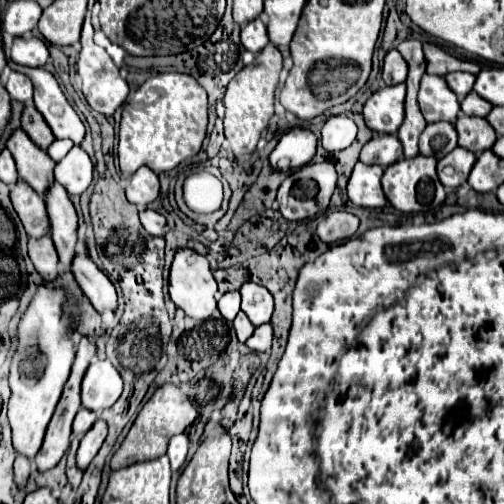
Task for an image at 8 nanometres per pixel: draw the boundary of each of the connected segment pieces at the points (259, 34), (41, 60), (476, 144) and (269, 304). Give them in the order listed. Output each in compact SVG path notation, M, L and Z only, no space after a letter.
M254 19L250 23L246 23L242 27L240 33L240 42L245 49L252 53L260 53L266 45L268 45L268 33L266 33L266 25L262 19Z
M22 35L14 37L10 47L10 59L26 67L42 67L48 61L48 47L40 37Z
M466 115L458 117L456 131L458 131L458 145L472 151L474 155L480 155L482 151L490 149L496 141L494 129L482 117L466 117Z
M244 283L240 287L240 295L242 295L242 311L248 315L254 327L270 321L274 301L266 287L258 283Z

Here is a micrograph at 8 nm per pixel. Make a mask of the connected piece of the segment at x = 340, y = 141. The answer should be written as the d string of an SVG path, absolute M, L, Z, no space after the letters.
M330 117L322 127L322 147L326 151L342 151L356 139L356 123L350 117Z

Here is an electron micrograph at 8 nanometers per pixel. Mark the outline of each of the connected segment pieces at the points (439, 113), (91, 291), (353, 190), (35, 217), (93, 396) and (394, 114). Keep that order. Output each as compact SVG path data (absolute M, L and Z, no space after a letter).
M424 75L420 83L420 95L418 95L420 111L428 123L436 121L456 121L456 115L460 111L460 103L456 95L448 89L444 77L438 75Z
M76 255L72 261L72 273L98 313L104 313L106 309L116 309L116 289L90 257Z
M358 161L348 181L350 201L358 207L384 207L386 197L380 185L382 173L384 169L380 165L364 165Z
M18 179L10 187L10 201L30 237L42 237L42 233L48 235L50 227L42 195L30 189L30 185L24 179Z
M94 359L82 379L82 407L100 413L116 403L122 393L122 377L108 359Z
M392 85L376 91L364 103L364 121L374 133L396 135L404 121L406 85Z

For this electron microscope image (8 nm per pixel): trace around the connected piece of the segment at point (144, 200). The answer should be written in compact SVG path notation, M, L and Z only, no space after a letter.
M142 167L138 169L128 187L126 187L126 197L134 203L134 205L148 205L152 203L156 197L160 195L160 183L158 183L158 175L148 169L148 167Z

